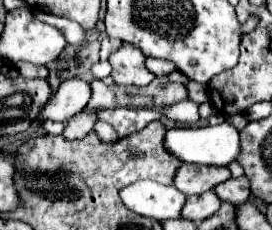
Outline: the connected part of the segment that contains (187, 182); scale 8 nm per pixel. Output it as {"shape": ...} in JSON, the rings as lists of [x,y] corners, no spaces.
{"shape":[[[183,163],[173,179],[173,185],[189,195],[201,195],[205,191],[215,189],[215,185],[227,181],[231,177],[227,167],[207,167],[207,165],[191,165]]]}

